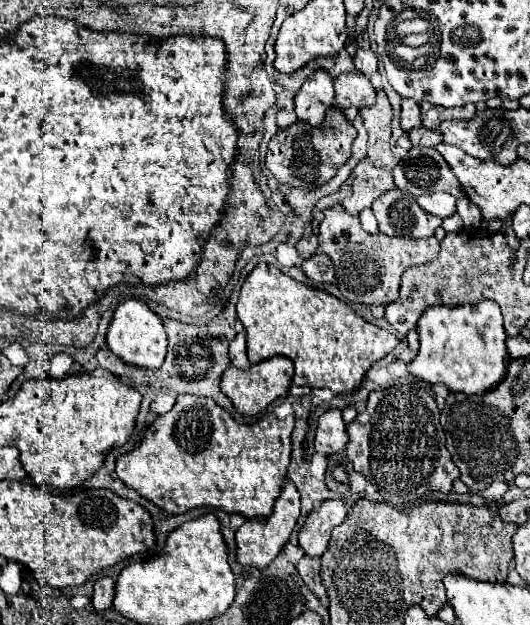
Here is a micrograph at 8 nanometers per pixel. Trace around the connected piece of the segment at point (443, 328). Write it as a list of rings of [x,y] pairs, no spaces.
[[[481,300],[465,306],[431,306],[417,322],[419,352],[409,362],[407,370],[429,382],[445,384],[451,392],[485,394],[503,380],[509,366],[509,352],[505,346],[505,328],[501,310],[493,300]]]

